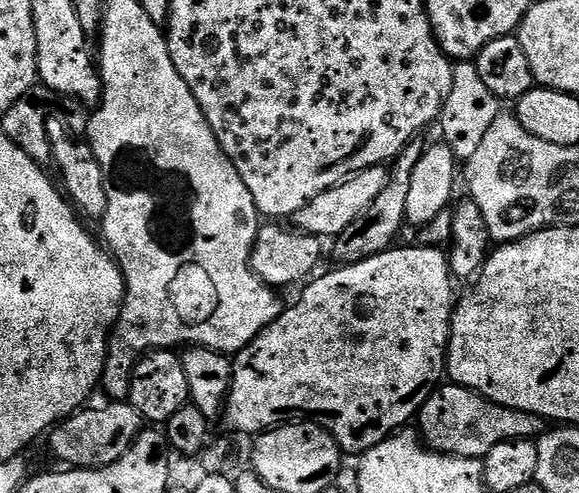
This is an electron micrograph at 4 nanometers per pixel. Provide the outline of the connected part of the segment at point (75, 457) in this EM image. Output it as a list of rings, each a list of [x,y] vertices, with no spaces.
[[[111,401],[106,405],[108,407],[95,407],[92,411],[80,409],[50,432],[51,451],[63,462],[60,464],[71,469],[107,467],[131,448],[131,442],[144,430],[143,416],[127,401]]]

